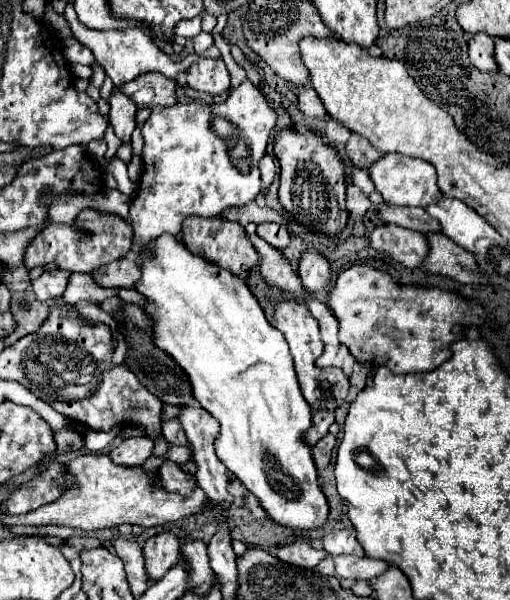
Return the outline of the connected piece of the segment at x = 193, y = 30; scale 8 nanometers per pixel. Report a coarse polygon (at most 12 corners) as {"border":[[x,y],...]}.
{"border":[[202,16],[176,24],[176,36],[200,34]]}

